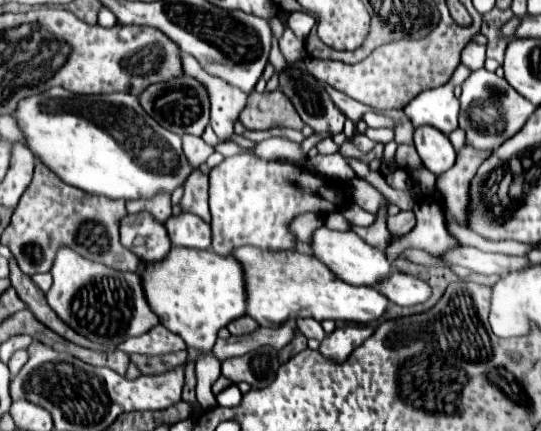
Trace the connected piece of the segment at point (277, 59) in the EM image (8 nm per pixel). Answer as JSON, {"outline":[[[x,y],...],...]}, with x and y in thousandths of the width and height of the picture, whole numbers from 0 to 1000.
{"outline":[[[503,84],[503,107],[495,146],[508,151],[508,160],[512,160],[512,165],[523,165],[523,160],[527,160],[527,151],[530,151],[527,132],[523,132],[519,118],[516,118],[514,93],[508,84]]]}

